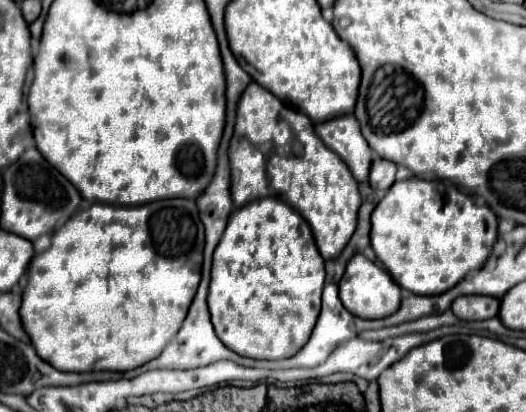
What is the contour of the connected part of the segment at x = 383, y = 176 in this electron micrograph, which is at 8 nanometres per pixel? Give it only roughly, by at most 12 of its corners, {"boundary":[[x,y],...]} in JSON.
{"boundary":[[376,157],[370,169],[370,185],[388,191],[396,181],[396,165]]}

